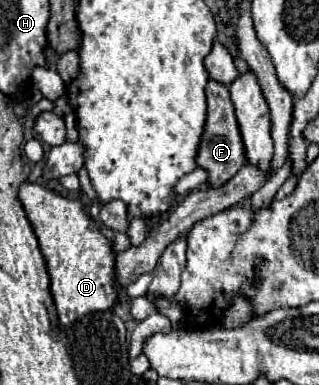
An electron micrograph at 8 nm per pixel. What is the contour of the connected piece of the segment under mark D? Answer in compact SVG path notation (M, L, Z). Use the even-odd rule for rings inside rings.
M31 182L21 184L17 198L37 234L37 242L49 272L49 290L57 308L59 328L73 324L89 312L111 308L117 300L113 266L115 254L109 240L99 232L95 220L83 212L83 204Z

